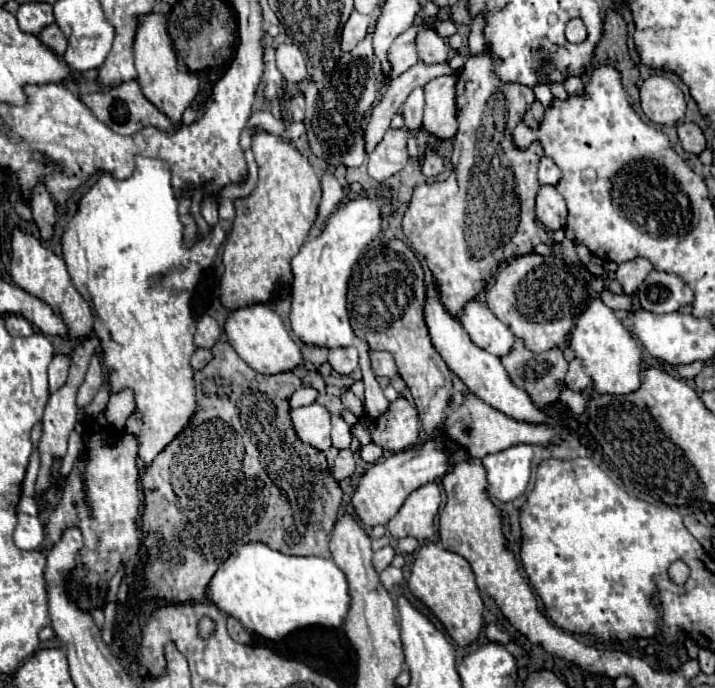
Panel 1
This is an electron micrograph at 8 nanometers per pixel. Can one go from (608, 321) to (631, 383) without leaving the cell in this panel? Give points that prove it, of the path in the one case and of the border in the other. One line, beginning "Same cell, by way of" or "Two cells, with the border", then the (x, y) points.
Same cell, by way of (625, 353)

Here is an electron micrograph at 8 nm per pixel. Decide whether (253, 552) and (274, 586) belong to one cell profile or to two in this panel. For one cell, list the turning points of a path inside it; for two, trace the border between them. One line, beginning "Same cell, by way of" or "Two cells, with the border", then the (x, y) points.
Same cell, by way of (265, 569)

